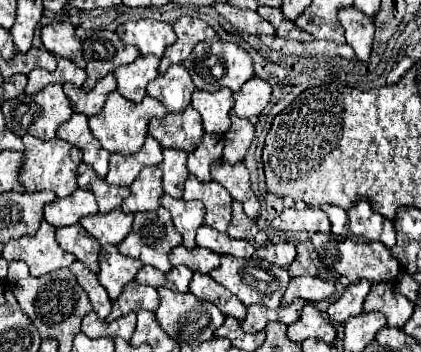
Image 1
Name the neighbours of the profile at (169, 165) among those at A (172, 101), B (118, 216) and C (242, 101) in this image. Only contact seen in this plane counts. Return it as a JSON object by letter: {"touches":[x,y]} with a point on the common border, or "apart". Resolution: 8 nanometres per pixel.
{"A":"apart","B":"apart","C":"apart"}

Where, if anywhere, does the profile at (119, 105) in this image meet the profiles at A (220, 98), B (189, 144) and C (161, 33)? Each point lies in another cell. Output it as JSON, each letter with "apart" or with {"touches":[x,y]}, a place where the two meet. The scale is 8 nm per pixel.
{"A":"apart","B":{"touches":[151,118]},"C":"apart"}

